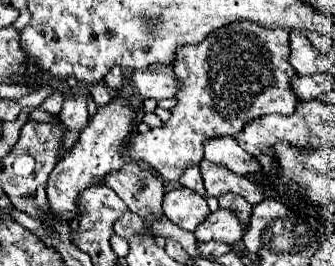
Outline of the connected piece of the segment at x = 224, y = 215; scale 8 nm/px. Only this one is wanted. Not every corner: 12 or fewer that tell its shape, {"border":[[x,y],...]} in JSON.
{"border":[[229,210],[209,214],[197,228],[201,242],[235,244],[247,226]]}

